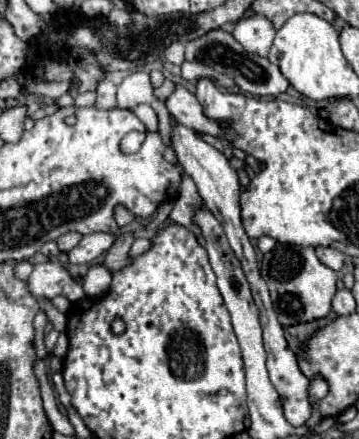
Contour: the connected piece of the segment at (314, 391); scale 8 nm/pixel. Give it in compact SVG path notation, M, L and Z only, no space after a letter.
M319 377L319 379L313 379L309 383L309 389L307 389L307 395L309 395L309 403L315 405L319 399L323 399L327 395L327 383Z

